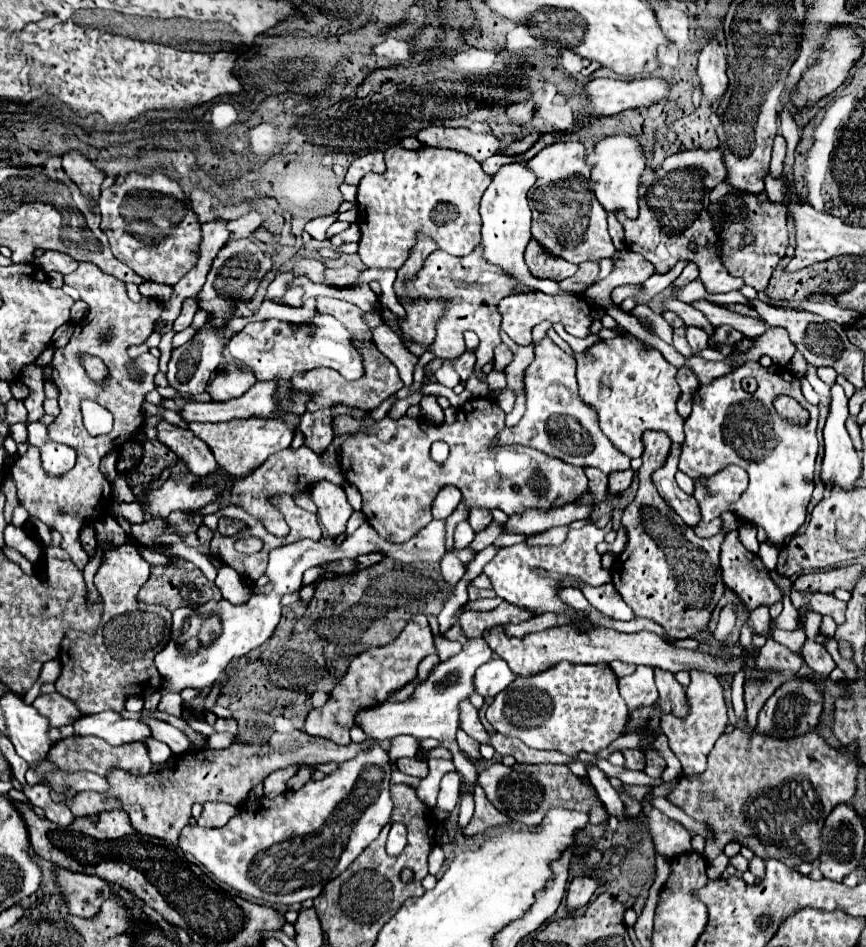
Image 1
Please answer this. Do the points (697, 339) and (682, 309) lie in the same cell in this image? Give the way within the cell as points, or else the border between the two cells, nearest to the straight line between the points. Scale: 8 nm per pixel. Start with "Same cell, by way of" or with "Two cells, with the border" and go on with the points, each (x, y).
Two cells, with the border (686, 326), (691, 325), (691, 327), (702, 327), (703, 331), (706, 331), (707, 335), (709, 335)

